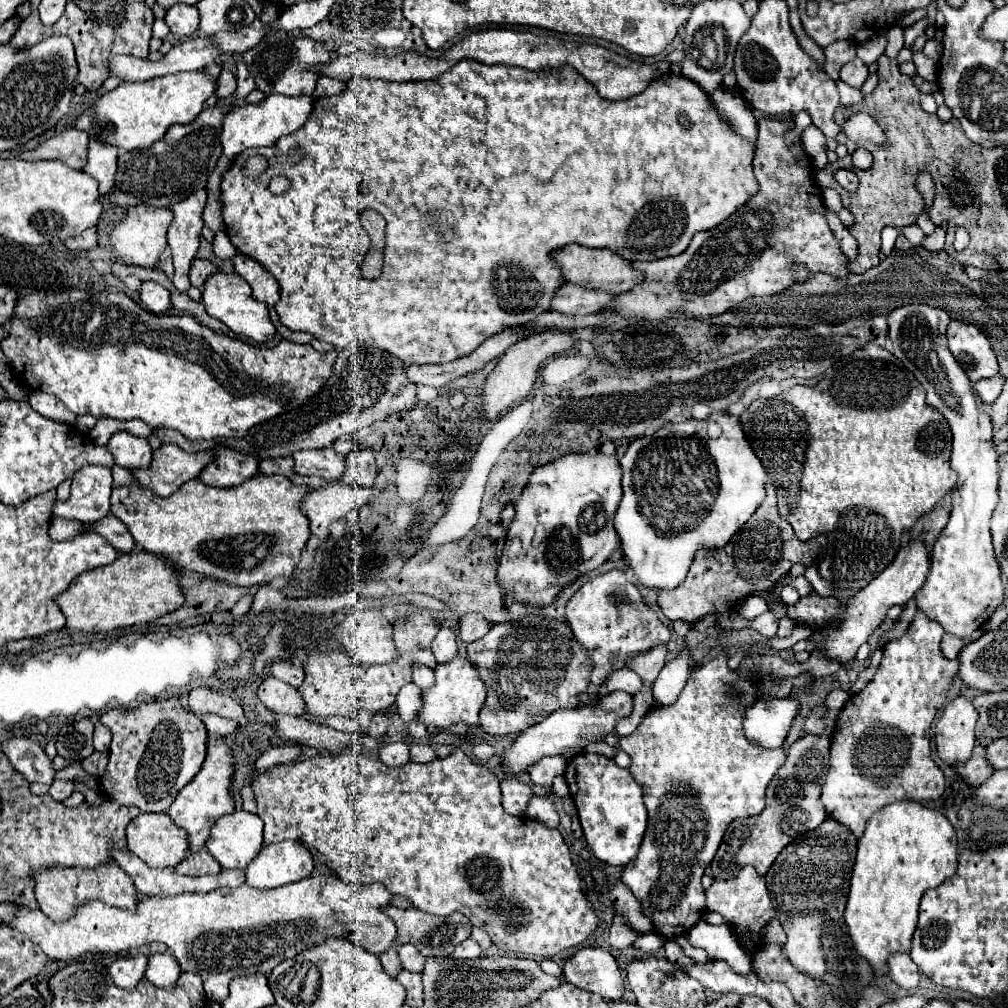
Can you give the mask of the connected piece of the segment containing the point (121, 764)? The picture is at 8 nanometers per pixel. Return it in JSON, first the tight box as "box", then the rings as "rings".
{"box":[99,697,207,813],"rings":[[[177,697],[143,703],[127,711],[111,709],[105,711],[99,721],[109,727],[113,735],[109,763],[99,777],[99,787],[109,799],[133,805],[143,813],[165,813],[177,793],[199,773],[205,761],[207,729]]]}

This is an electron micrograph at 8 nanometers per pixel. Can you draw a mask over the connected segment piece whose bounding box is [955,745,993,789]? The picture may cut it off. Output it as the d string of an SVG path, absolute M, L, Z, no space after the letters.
M975 745L971 759L965 765L957 765L955 771L969 787L977 789L979 785L983 785L993 775L993 769L987 765L987 759L985 759L985 747Z

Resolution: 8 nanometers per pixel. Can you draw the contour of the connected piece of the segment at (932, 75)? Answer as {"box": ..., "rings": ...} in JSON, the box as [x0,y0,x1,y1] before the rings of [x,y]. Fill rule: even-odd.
{"box":[913,51,937,81],"rings":[[[913,51],[913,63],[917,67],[917,75],[927,79],[927,81],[935,81],[937,79],[937,61],[929,59],[923,55],[923,51]]]}

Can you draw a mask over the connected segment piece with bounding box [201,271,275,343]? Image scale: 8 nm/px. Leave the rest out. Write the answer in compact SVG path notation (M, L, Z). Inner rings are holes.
M223 271L213 273L213 277L209 277L205 281L201 301L211 317L219 319L221 323L225 323L231 331L235 331L239 335L245 335L257 343L265 343L265 341L273 339L273 335L275 335L275 327L269 319L267 305L259 303L251 297L249 283L243 277L239 277L237 273L223 273Z

